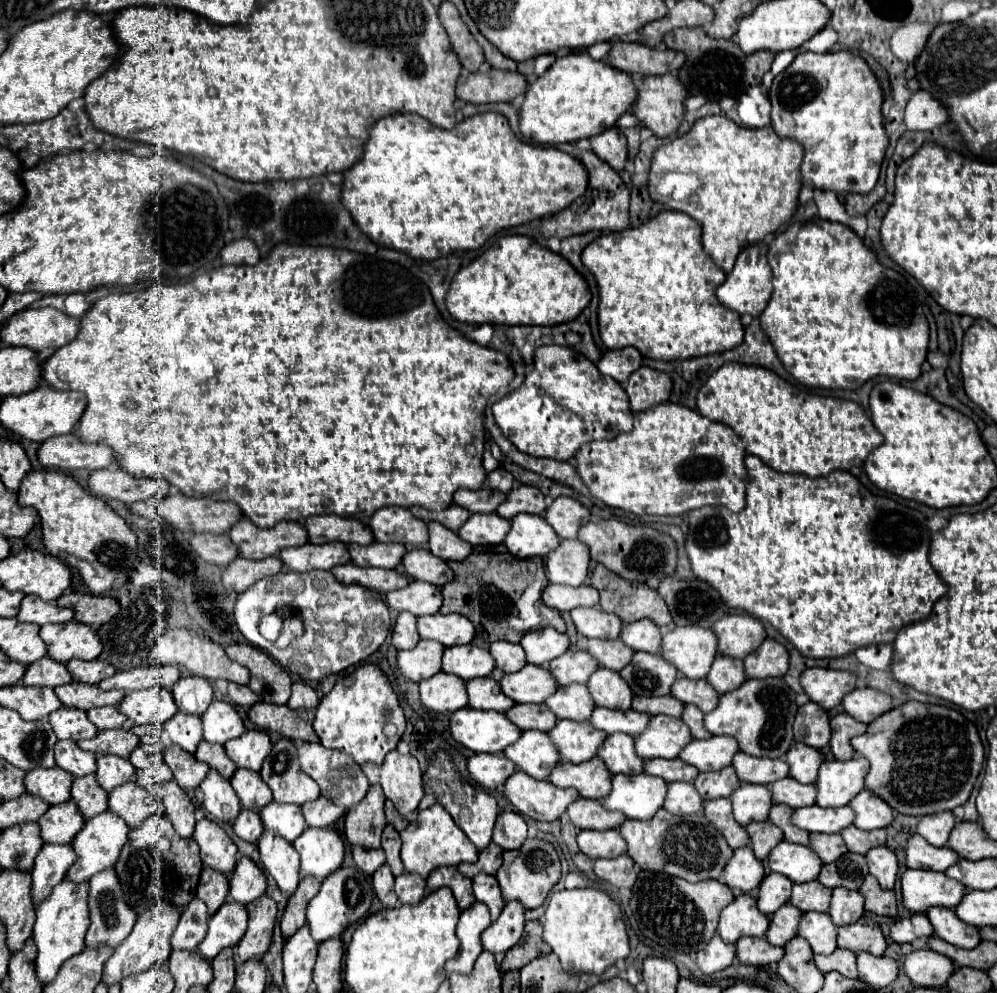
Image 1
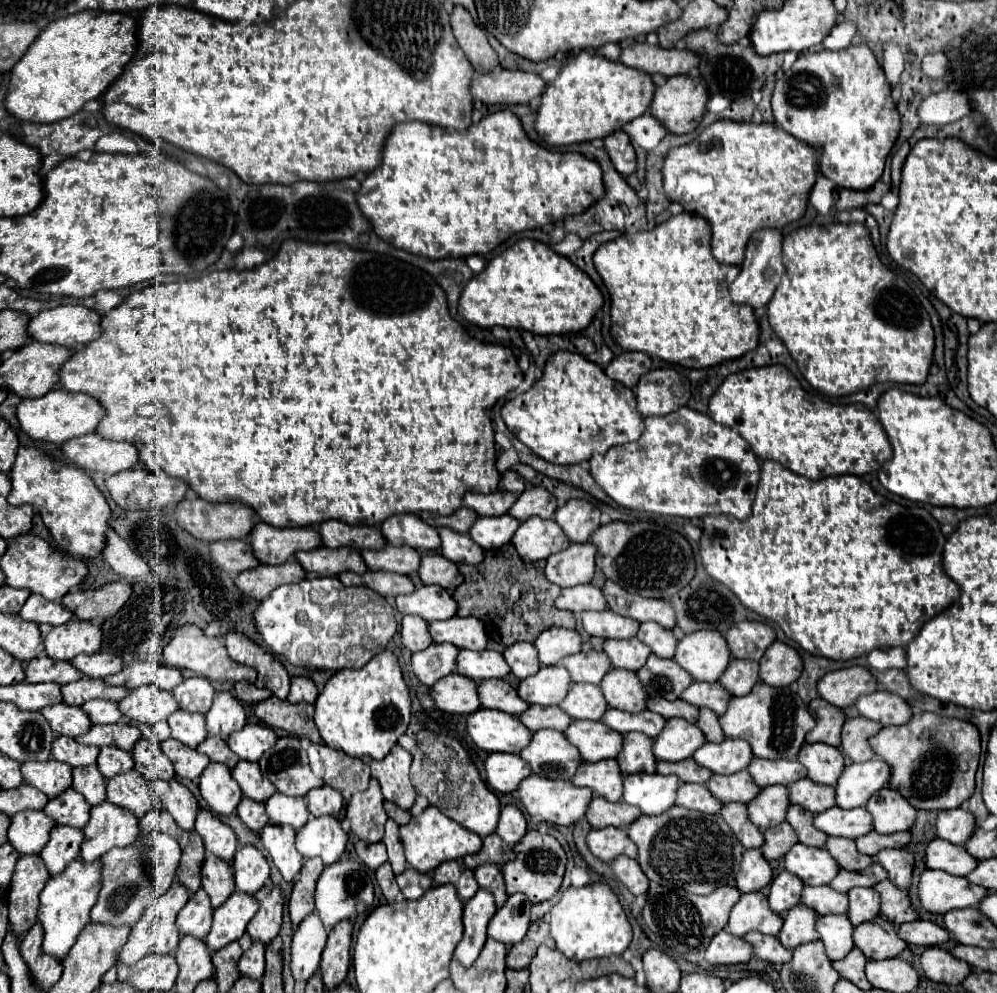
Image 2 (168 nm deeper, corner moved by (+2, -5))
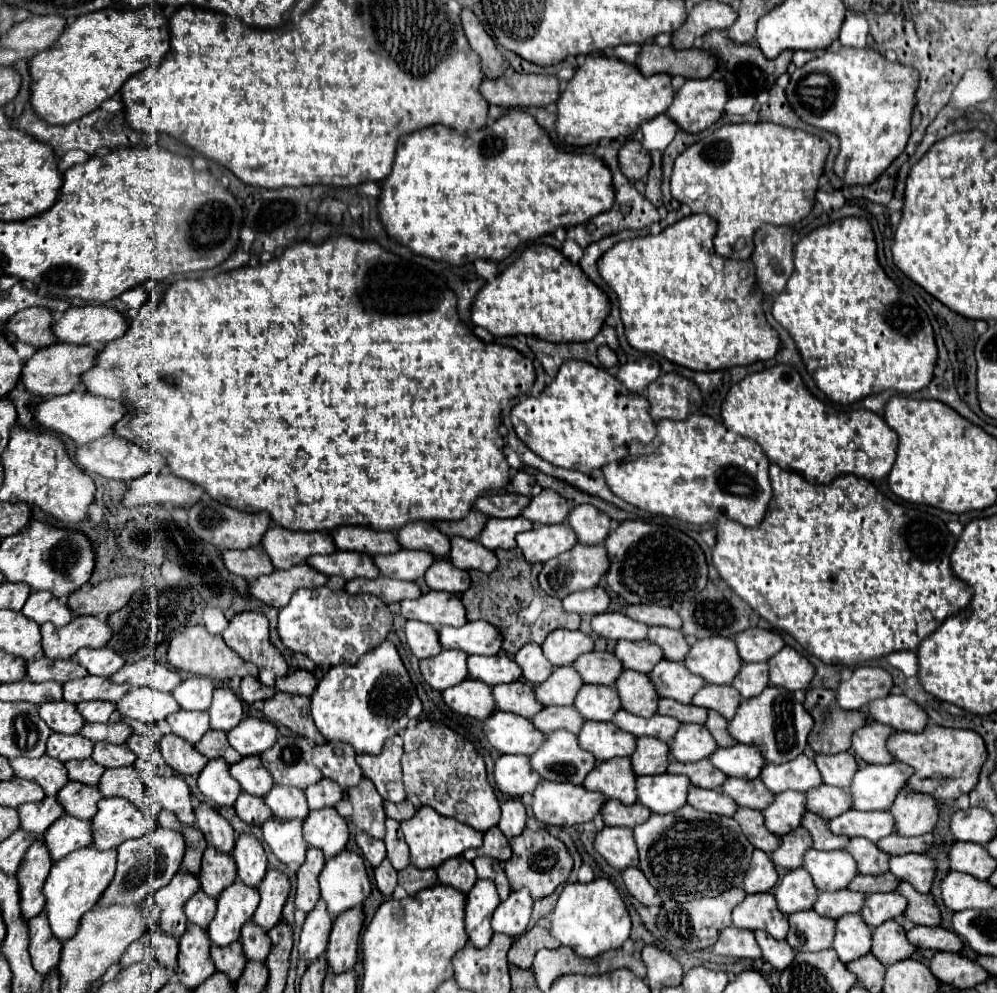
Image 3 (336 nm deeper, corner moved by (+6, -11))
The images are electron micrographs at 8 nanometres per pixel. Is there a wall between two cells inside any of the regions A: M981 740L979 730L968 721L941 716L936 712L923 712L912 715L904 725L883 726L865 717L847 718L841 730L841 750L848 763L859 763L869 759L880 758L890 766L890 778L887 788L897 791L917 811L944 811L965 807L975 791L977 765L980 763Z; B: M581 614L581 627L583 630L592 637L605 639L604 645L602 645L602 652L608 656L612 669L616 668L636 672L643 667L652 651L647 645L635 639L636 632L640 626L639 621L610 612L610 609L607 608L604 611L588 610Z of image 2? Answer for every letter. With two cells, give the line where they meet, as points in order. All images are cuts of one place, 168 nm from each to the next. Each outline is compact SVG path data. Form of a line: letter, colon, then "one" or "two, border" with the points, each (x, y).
A: two, border (883, 726), (867, 741), (874, 756)
B: two, border (634, 638), (608, 638), (605, 640)

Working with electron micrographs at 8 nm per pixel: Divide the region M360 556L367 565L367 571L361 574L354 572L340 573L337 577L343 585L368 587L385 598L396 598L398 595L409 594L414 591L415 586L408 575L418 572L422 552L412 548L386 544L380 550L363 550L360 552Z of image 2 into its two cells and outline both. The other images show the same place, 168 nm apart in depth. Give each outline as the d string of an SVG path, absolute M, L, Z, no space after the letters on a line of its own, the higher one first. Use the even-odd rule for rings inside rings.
M386 544L380 550L363 550L360 556L369 571L388 571L408 576L418 572L422 552Z
M367 570L361 574L344 572L337 577L343 585L368 587L385 598L396 598L398 595L412 593L415 589L409 576L388 571Z

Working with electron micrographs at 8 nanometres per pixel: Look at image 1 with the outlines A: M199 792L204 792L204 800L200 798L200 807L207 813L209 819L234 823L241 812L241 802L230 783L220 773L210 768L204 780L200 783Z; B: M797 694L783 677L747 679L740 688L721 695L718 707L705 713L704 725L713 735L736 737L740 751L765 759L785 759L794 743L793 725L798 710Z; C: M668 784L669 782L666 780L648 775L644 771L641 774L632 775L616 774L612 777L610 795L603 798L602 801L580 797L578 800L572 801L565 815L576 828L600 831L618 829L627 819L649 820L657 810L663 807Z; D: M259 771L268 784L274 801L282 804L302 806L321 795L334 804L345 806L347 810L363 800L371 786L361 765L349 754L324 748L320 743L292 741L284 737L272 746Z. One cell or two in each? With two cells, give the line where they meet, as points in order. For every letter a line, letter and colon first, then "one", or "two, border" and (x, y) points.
A: one
B: one
C: two, border (602, 801), (601, 803), (605, 807), (619, 810), (627, 818)
D: two, border (295, 741), (294, 745), (298, 754), (299, 766), (316, 782), (321, 794)

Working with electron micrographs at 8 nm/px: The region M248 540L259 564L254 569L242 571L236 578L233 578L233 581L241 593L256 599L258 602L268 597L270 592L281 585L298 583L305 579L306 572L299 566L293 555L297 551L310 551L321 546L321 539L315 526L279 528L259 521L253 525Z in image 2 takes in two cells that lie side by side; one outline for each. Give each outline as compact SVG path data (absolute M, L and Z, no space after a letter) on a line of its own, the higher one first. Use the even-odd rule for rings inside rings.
M256 521L249 533L249 544L259 564L280 565L297 551L310 551L321 546L321 539L315 526L273 527Z
M291 558L280 565L258 564L254 569L239 573L233 581L241 593L259 602L281 585L298 583L305 578L304 569L299 566L295 558Z

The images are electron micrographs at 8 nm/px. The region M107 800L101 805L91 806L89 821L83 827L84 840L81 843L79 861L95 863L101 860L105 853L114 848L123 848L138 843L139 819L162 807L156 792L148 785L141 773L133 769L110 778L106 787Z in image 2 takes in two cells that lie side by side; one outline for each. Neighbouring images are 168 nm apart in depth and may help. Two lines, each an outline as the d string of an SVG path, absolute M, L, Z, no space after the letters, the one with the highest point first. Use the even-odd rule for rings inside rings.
M133 769L110 778L106 787L107 800L122 809L132 812L142 819L152 811L162 807L156 792L148 785L141 773Z
M106 800L101 805L91 806L89 821L81 830L84 840L81 843L78 860L84 863L95 863L111 849L138 843L139 819L132 812Z

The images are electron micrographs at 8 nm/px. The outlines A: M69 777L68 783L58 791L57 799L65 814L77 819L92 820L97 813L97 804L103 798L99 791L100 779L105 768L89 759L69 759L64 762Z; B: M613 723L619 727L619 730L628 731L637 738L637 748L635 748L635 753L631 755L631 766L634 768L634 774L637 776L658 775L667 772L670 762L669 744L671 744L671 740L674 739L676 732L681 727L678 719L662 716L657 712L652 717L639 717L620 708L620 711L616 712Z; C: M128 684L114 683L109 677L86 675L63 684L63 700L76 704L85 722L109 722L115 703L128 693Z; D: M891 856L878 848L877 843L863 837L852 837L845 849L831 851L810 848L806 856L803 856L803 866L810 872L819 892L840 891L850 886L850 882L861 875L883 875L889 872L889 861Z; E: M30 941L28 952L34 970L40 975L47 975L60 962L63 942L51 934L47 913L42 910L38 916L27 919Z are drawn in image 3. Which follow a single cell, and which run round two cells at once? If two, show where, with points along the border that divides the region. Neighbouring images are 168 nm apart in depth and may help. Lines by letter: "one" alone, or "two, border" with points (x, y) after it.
A: two, border (69, 780), (83, 783), (96, 786)
B: two, border (637, 738), (649, 735), (669, 743)
C: two, border (76, 704), (81, 700), (94, 699), (109, 700), (114, 704)
D: two, border (845, 850), (851, 854), (859, 873)
E: one

